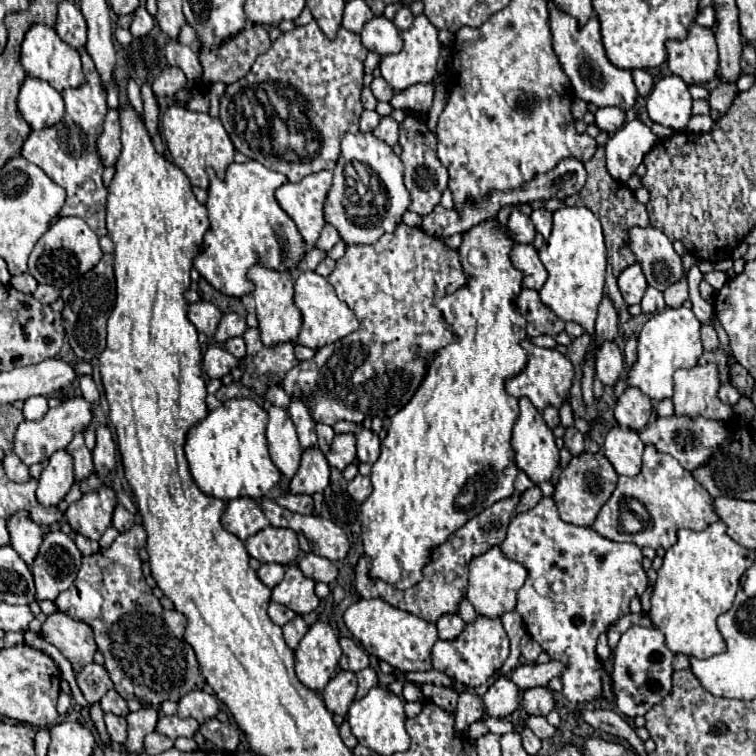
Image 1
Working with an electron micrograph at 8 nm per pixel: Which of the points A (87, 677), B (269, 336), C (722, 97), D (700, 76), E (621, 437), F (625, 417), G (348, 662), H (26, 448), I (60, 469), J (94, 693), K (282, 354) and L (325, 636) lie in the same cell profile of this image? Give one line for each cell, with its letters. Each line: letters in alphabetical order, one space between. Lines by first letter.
A J
B
C
D
E
F
G
H
I
K
L

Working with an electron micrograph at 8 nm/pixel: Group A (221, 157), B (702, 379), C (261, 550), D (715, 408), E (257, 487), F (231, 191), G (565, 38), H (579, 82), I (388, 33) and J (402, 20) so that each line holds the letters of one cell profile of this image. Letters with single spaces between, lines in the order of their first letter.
A
B D
C
E
F
G H
I
J

